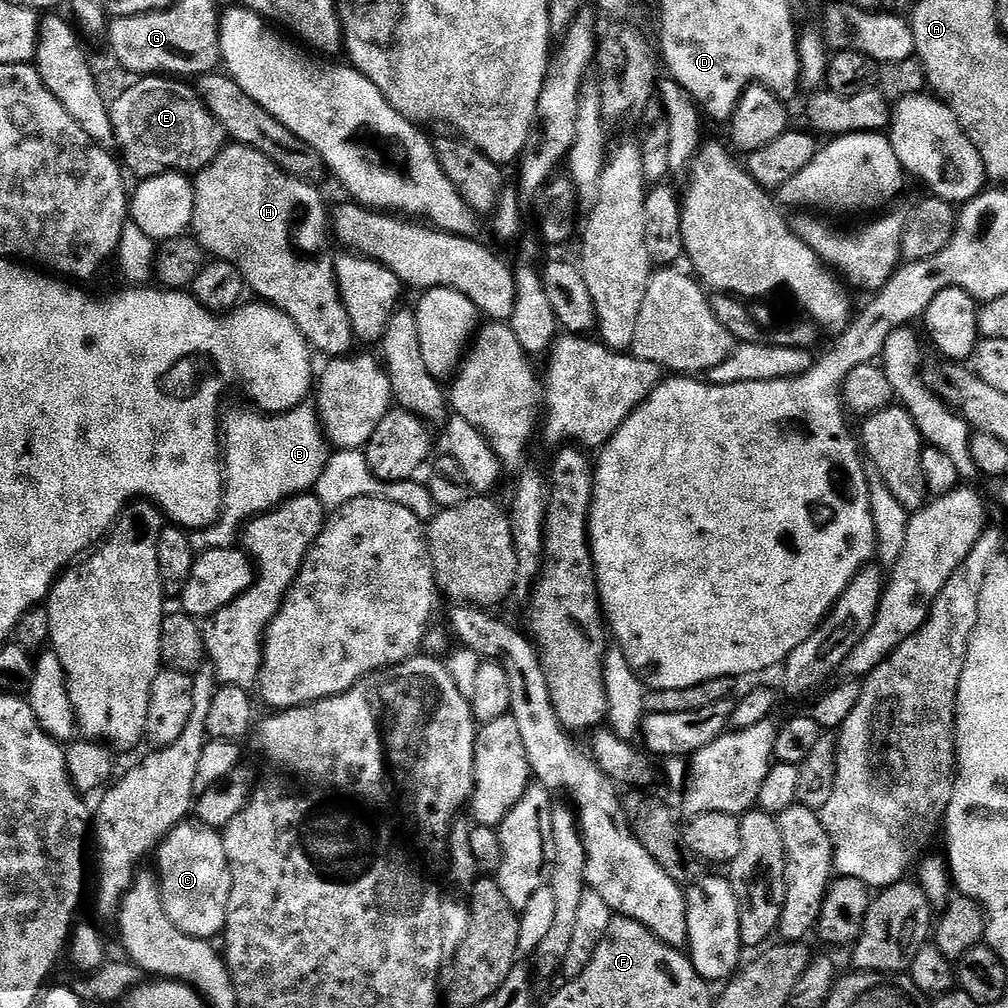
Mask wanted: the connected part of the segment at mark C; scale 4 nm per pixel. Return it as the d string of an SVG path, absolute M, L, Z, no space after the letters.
M185 820L160 844L157 858L162 900L172 923L189 937L215 939L228 920L233 886L223 835L217 829Z

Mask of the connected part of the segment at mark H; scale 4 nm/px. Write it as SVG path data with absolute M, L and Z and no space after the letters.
M235 142L221 150L208 167L195 173L194 187L196 193L190 232L203 246L205 253L217 260L236 264L247 287L251 291L253 288L263 303L272 304L287 314L319 355L321 352L324 358L335 358L351 353L352 344L357 343L357 338L336 285L336 261L334 252L331 252L330 208L324 205L324 196L316 189L319 187L286 174L270 162L266 154L258 154L258 150Z

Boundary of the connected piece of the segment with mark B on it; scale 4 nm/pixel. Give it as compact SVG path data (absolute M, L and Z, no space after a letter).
M301 406L293 412L281 412L273 416L251 411L232 412L229 416L227 413L226 444L232 449L229 452L227 449L222 456L226 465L222 505L226 518L217 520L210 528L191 533L192 544L197 550L229 547L235 541L232 540L235 536L237 539L238 526L245 523L249 514L267 512L288 497L315 485L324 463L328 461L330 448L322 435L315 407Z

